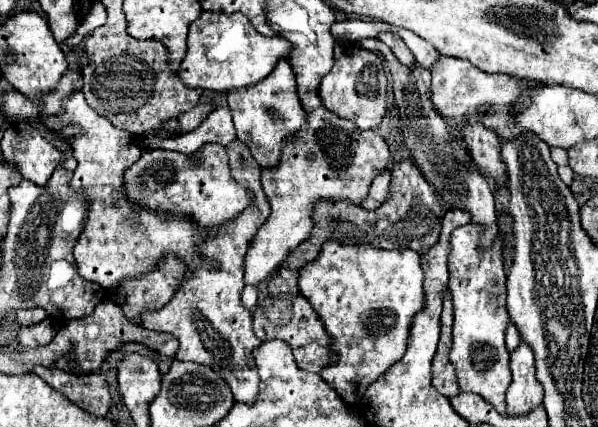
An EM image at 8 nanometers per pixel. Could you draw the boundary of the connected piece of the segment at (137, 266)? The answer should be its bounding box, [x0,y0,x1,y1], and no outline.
[44,92,270,402]

